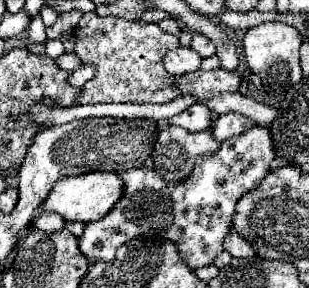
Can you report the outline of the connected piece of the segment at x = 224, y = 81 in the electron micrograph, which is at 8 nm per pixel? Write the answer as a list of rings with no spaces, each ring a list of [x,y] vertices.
[[[196,71],[184,77],[174,77],[176,87],[182,95],[196,95],[198,101],[208,101],[224,91],[238,91],[240,87],[240,73],[238,71]]]

